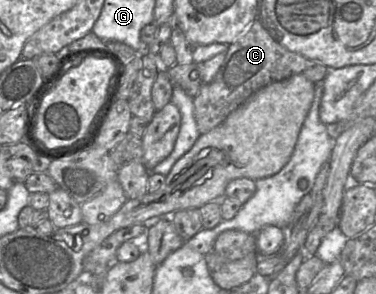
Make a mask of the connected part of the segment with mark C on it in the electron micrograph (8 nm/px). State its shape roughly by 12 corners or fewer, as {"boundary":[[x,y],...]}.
{"boundary":[[255,19],[193,97],[200,134],[253,93],[325,65],[283,47]]}

